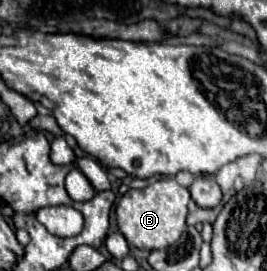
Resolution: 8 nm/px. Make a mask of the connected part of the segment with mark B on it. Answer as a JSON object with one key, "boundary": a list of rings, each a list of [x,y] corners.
{"boundary":[[[158,178],[150,182],[144,190],[128,190],[118,206],[116,218],[118,228],[128,240],[128,244],[140,250],[158,250],[172,246],[186,228],[186,212],[188,212],[190,192],[188,188],[180,186],[174,178]]]}

